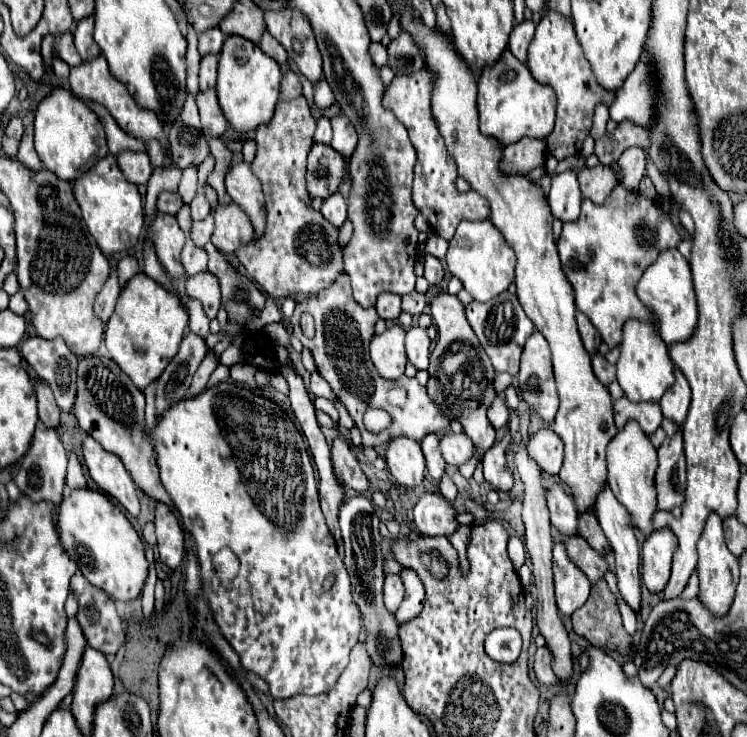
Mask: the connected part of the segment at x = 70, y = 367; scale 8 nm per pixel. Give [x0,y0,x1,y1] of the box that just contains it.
[20,336,78,412]

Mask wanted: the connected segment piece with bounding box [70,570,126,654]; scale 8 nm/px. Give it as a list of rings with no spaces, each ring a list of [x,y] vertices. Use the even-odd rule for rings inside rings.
[[[78,570],[74,576],[72,576],[72,582],[70,582],[70,588],[72,588],[72,594],[78,598],[78,622],[82,626],[82,632],[88,640],[88,646],[100,650],[102,654],[110,654],[110,652],[116,652],[124,640],[126,640],[126,634],[124,634],[124,624],[116,612],[116,606],[114,606],[114,600],[100,588],[92,586],[84,574]]]

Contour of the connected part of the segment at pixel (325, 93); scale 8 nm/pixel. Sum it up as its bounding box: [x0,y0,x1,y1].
[314,80,334,108]

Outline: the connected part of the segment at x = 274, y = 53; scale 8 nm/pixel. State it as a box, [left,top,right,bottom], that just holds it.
[258,32,288,64]

